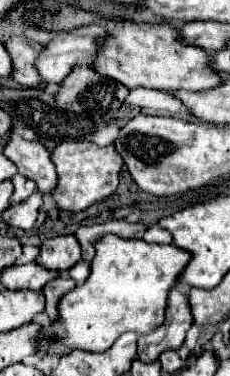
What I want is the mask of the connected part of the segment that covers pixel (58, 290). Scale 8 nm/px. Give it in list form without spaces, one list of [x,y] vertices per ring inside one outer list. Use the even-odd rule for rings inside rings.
[[[60,276],[56,280],[52,280],[50,284],[46,284],[44,294],[46,294],[46,314],[50,316],[52,322],[58,320],[58,302],[64,294],[68,294],[70,290],[76,288],[76,282],[70,276]]]

